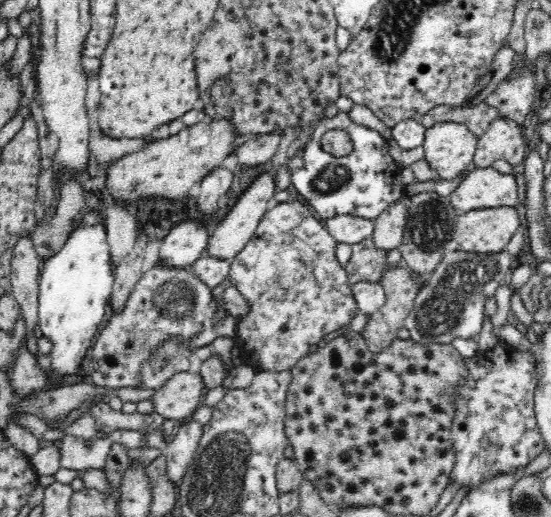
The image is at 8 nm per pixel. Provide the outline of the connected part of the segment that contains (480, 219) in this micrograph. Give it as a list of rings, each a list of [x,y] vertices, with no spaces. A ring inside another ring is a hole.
[[[514,208],[475,209],[453,219],[451,239],[463,252],[497,253],[505,251],[520,225]]]

